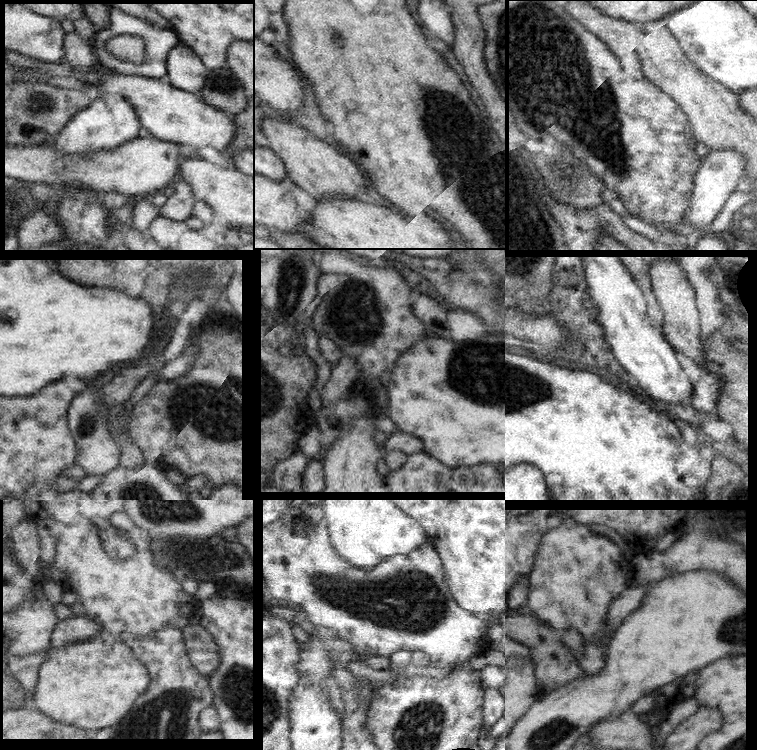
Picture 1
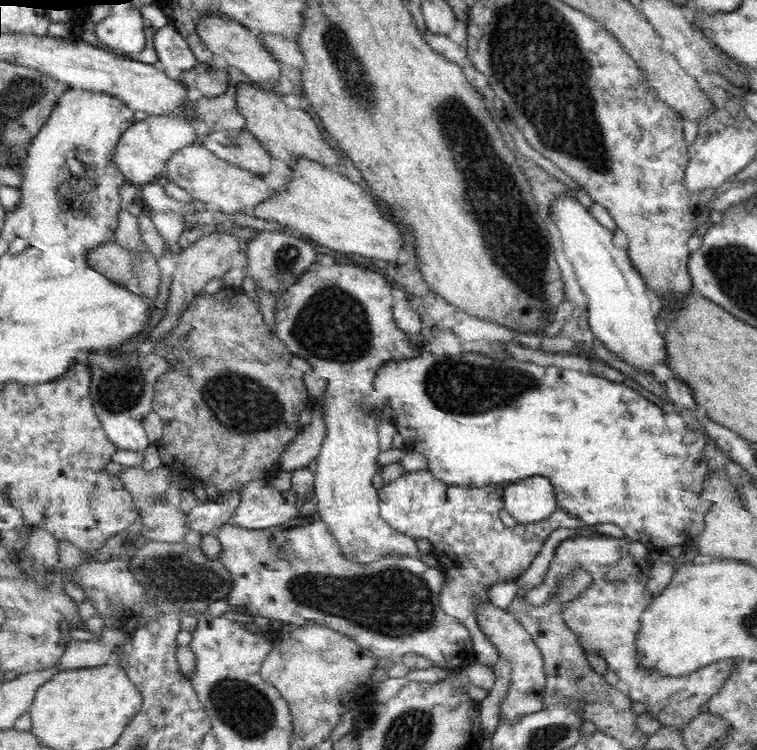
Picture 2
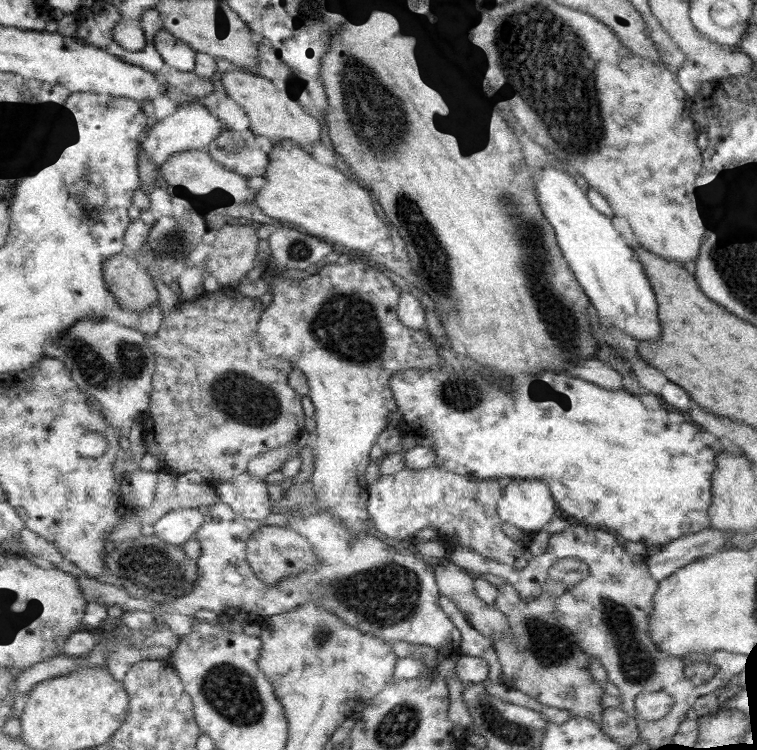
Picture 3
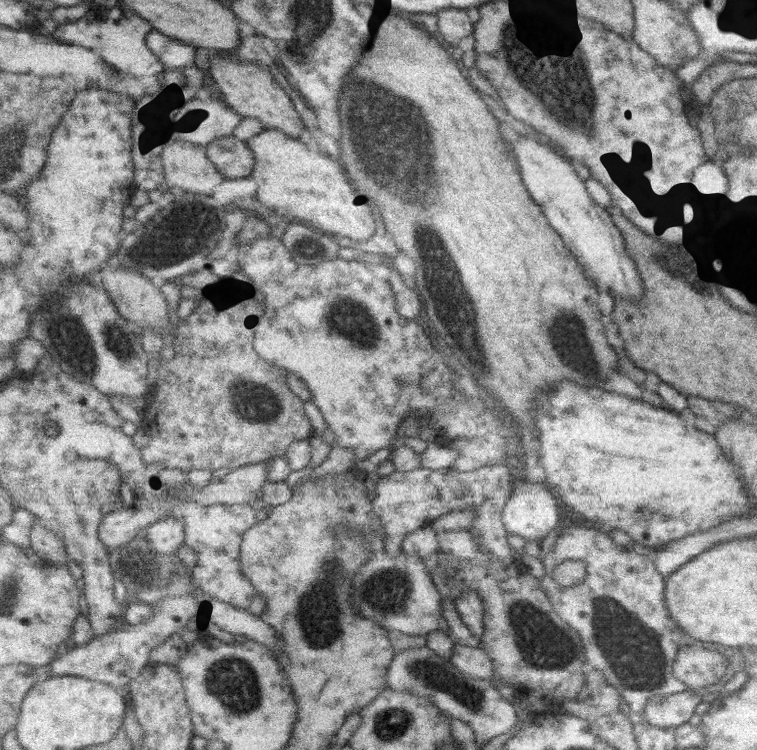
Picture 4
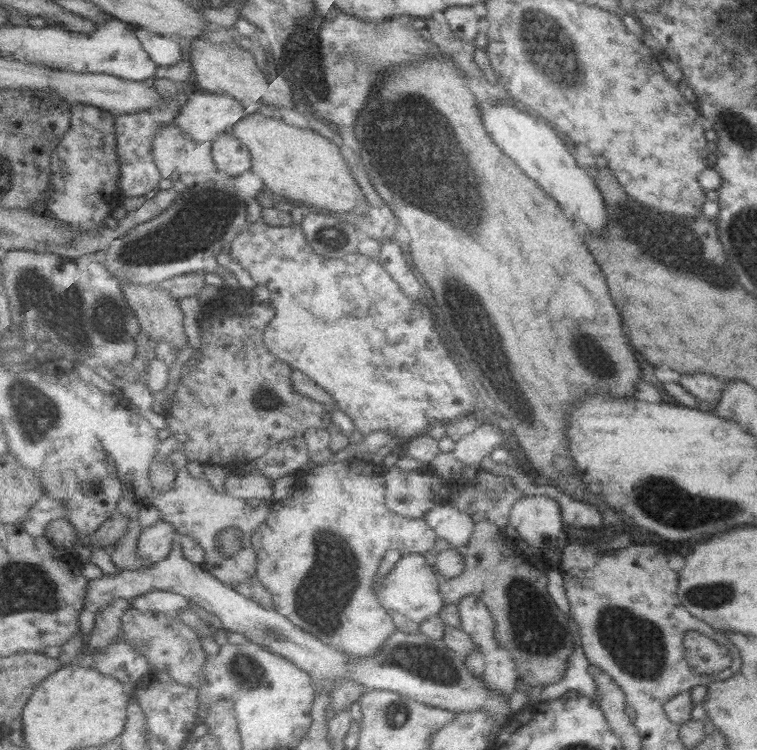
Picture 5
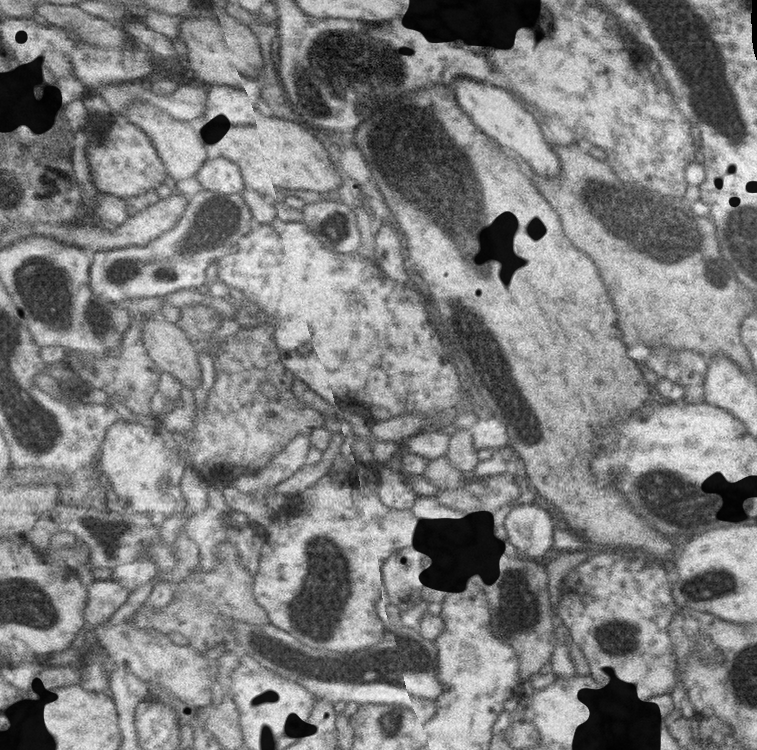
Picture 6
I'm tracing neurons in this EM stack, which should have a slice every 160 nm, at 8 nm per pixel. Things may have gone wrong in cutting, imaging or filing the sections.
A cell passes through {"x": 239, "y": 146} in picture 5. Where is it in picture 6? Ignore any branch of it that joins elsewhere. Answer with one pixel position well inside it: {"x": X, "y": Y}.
{"x": 221, "y": 175}

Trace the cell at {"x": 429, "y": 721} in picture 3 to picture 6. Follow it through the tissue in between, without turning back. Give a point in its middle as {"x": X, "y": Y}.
{"x": 388, "y": 737}

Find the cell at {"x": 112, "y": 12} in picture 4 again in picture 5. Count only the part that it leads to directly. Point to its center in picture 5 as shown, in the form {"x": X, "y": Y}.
{"x": 114, "y": 49}

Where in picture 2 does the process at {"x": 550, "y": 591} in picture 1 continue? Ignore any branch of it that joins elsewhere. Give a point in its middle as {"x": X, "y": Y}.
{"x": 607, "y": 617}

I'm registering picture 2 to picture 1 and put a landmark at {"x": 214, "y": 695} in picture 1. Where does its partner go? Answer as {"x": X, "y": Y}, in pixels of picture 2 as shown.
{"x": 212, "y": 716}

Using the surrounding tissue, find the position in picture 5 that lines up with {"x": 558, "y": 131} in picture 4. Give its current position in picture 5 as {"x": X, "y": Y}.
{"x": 564, "y": 125}

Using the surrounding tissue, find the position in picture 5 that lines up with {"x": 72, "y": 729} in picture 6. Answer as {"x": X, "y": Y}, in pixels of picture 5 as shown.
{"x": 75, "y": 715}

